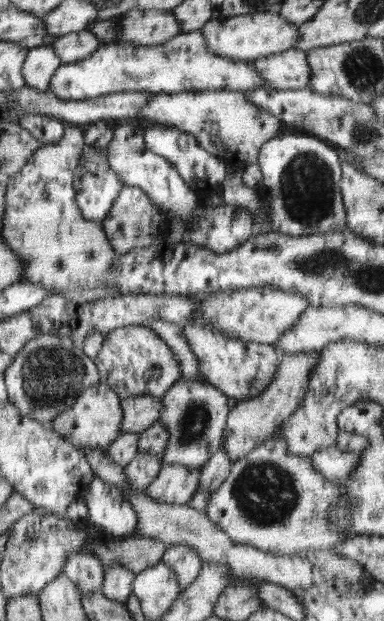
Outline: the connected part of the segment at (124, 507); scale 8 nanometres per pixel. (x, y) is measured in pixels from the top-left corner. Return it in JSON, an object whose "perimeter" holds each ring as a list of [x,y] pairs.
{"perimeter":[[[95,477],[83,496],[88,506],[88,522],[114,538],[134,536],[137,512],[117,487]]]}

